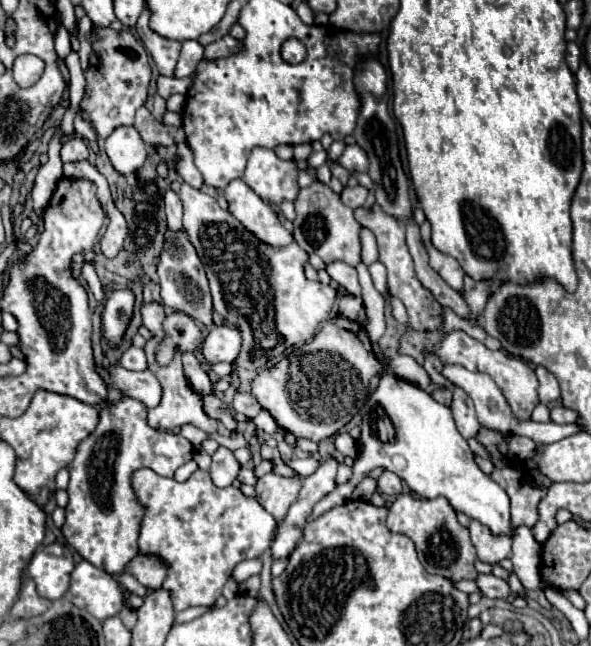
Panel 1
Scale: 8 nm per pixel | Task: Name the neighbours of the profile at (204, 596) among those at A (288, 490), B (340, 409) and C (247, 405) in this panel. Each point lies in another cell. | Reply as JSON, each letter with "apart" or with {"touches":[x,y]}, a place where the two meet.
{"A":{"touches":[266,510]},"B":"apart","C":"apart"}

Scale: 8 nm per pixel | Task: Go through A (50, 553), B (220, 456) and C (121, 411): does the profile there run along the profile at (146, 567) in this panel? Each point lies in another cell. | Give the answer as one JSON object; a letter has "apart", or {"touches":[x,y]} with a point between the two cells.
{"A":"apart","B":"apart","C":{"touches":[129,561]}}

